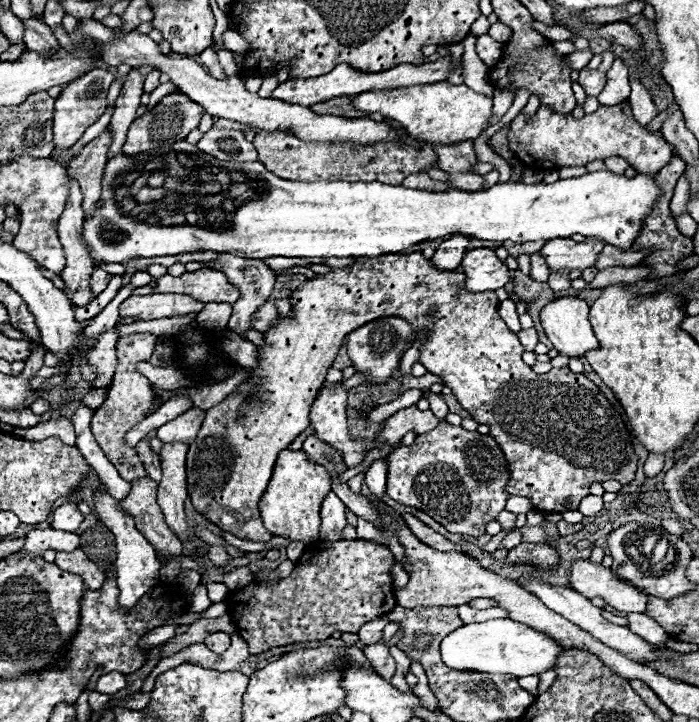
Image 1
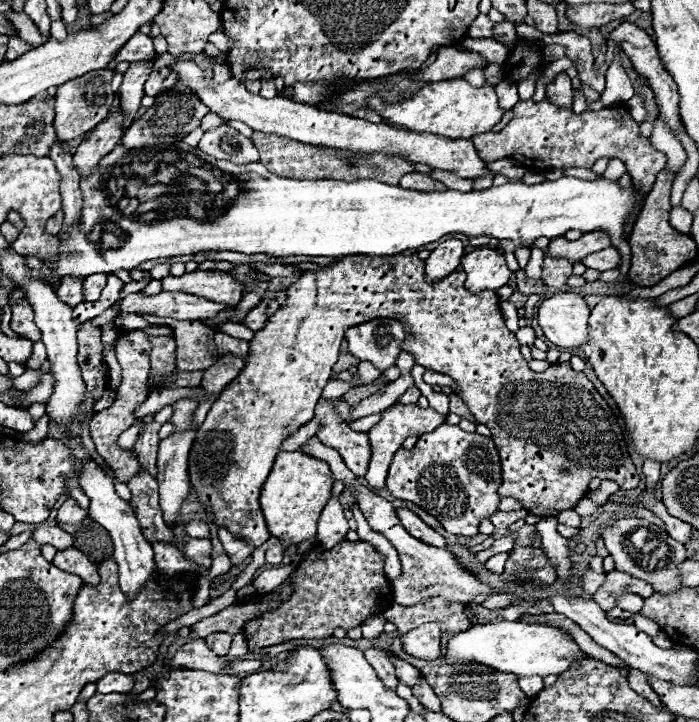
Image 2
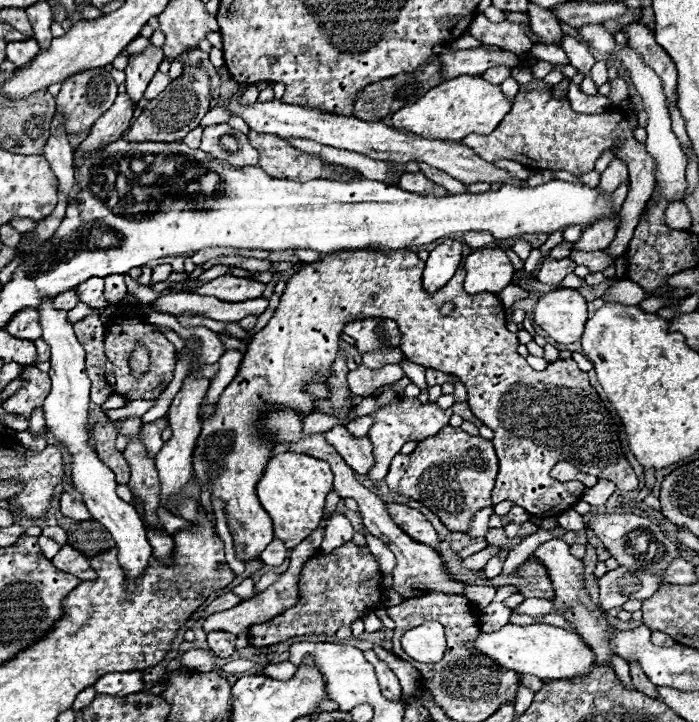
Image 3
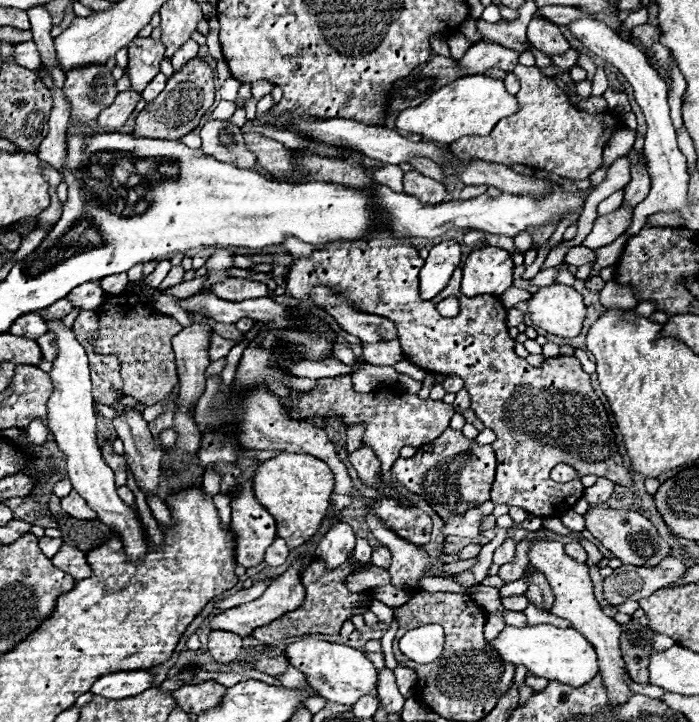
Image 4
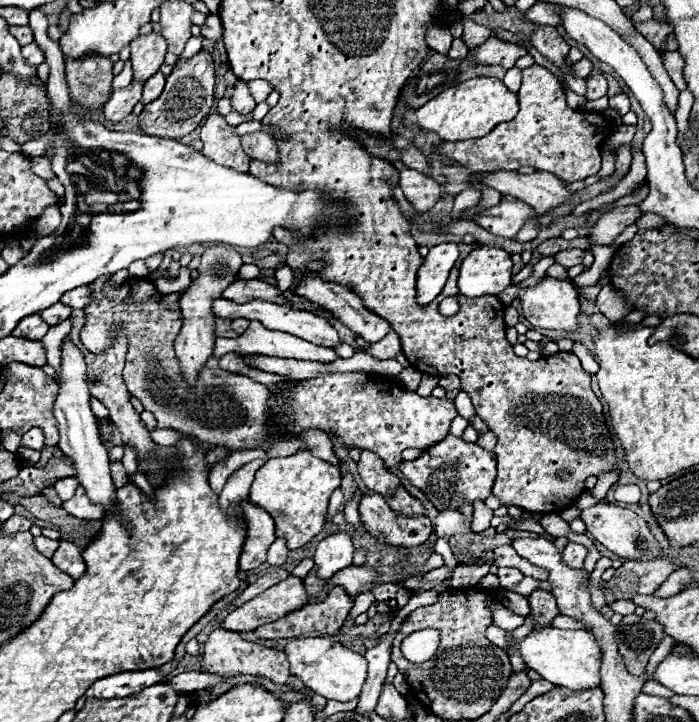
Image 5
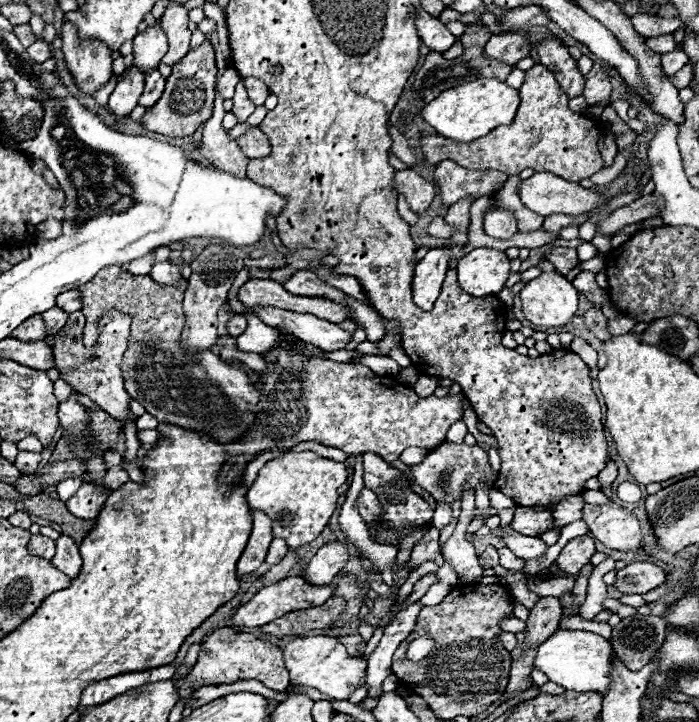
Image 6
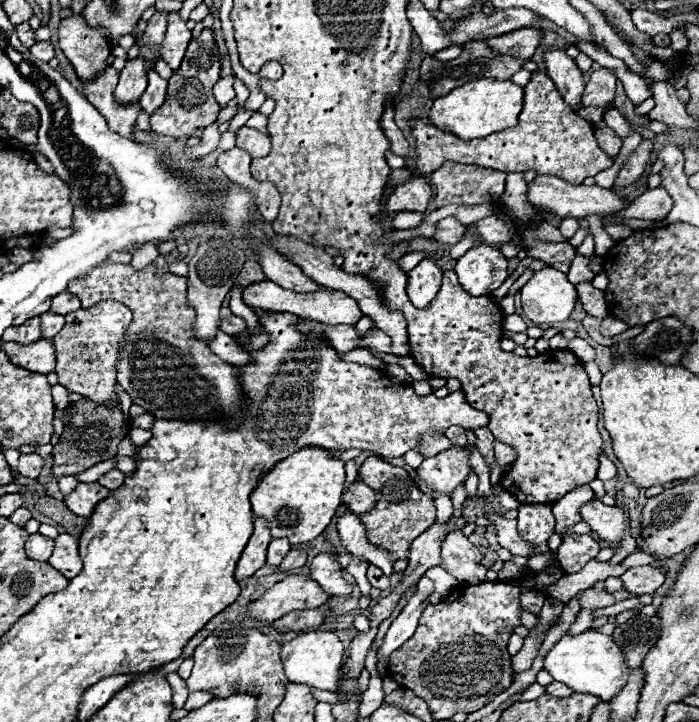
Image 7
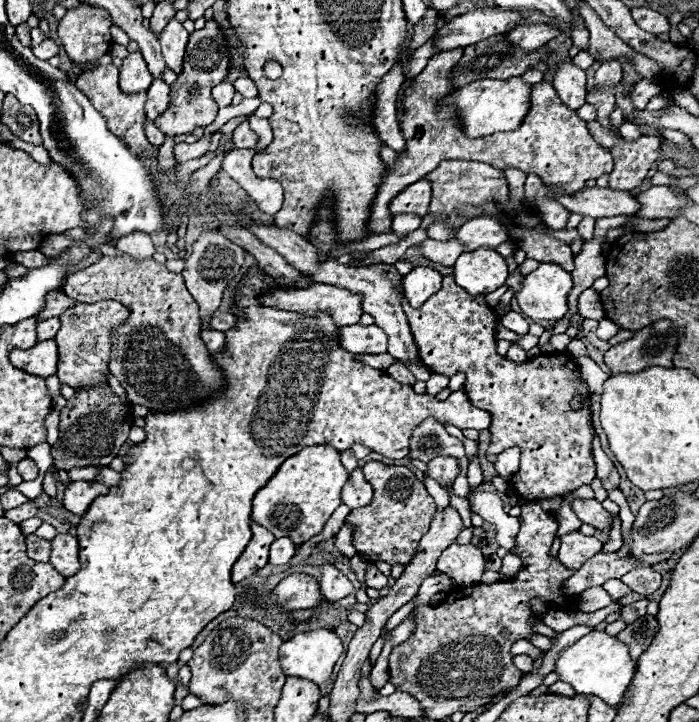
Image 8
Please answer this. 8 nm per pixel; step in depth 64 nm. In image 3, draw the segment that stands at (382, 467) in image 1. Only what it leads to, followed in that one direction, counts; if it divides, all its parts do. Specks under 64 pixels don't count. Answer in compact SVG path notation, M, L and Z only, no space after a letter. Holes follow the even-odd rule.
M400 398L400 400L394 400L394 402L374 410L370 416L374 418L374 424L368 430L368 438L374 446L374 460L378 466L378 478L370 478L370 480L376 482L376 480L386 478L392 456L396 456L406 442L412 442L412 440L420 442L420 440L426 440L428 436L434 436L436 432L440 432L440 428L444 428L444 424L448 424L448 420L452 416L452 408L442 410L434 402L422 404L416 398Z

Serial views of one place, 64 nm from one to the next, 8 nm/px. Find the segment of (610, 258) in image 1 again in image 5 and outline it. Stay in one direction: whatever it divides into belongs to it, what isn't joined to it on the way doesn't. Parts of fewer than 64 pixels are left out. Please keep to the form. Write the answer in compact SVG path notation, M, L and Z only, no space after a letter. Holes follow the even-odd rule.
M570 248L570 250L560 250L558 254L554 254L556 264L564 266L566 270L570 270L576 264L582 264L582 250L578 248Z

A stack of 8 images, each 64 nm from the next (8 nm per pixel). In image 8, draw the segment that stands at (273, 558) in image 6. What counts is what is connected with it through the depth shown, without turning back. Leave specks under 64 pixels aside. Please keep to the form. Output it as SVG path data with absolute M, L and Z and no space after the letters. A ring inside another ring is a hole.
M276 538L270 546L270 564L274 566L282 566L288 564L296 554L296 544L292 544L292 540L284 538Z

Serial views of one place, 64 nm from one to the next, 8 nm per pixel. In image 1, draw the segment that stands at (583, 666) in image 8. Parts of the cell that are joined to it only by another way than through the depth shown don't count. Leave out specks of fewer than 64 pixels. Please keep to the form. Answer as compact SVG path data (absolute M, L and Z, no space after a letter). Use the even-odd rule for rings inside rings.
M498 618L480 624L466 624L450 632L442 640L440 652L448 668L474 670L486 674L512 674L516 678L522 678L554 670L554 666L558 664L558 656L564 654L564 648L560 648L560 644L544 632L538 632L510 618Z

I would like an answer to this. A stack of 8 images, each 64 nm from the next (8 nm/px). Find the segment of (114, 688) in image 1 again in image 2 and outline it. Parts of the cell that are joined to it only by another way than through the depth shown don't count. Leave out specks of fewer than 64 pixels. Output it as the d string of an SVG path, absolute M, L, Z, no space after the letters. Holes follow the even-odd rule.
M110 672L106 676L102 676L98 682L98 692L102 694L126 694L134 688L134 676L132 674L120 674L120 672Z

